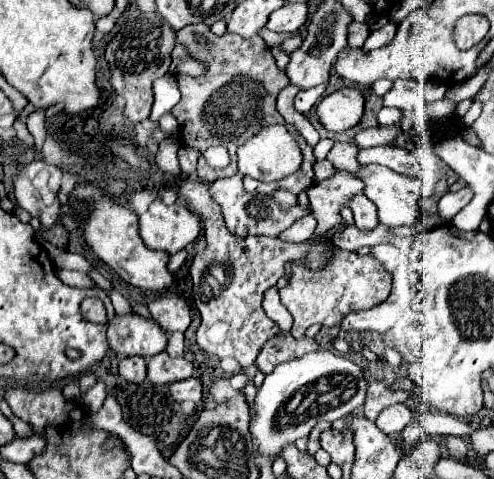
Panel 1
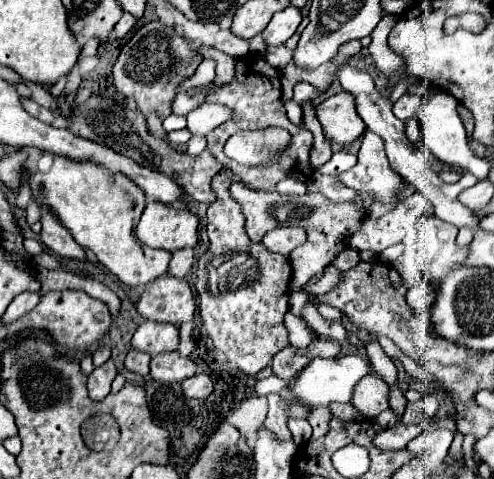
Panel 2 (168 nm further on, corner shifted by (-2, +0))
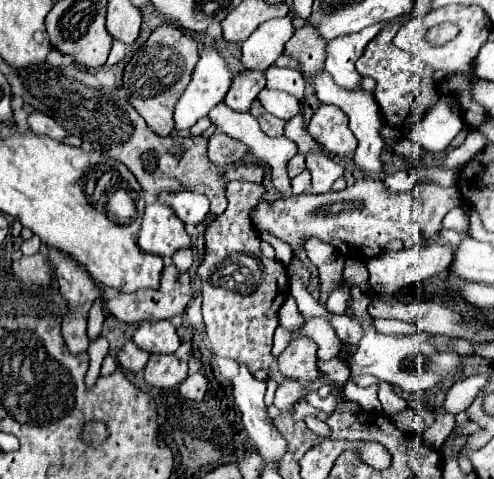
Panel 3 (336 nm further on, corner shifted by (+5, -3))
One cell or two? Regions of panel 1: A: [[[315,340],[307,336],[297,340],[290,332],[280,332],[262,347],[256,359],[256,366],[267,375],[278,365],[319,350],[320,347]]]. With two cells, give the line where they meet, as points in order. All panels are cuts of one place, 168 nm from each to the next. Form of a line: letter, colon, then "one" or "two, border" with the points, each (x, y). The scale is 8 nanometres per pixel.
A: one

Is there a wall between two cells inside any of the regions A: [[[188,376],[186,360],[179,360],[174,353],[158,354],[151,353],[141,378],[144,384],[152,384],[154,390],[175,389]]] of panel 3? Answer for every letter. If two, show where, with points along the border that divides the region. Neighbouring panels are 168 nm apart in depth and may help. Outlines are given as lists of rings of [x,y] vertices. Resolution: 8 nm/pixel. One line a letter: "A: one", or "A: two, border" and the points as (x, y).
A: one

